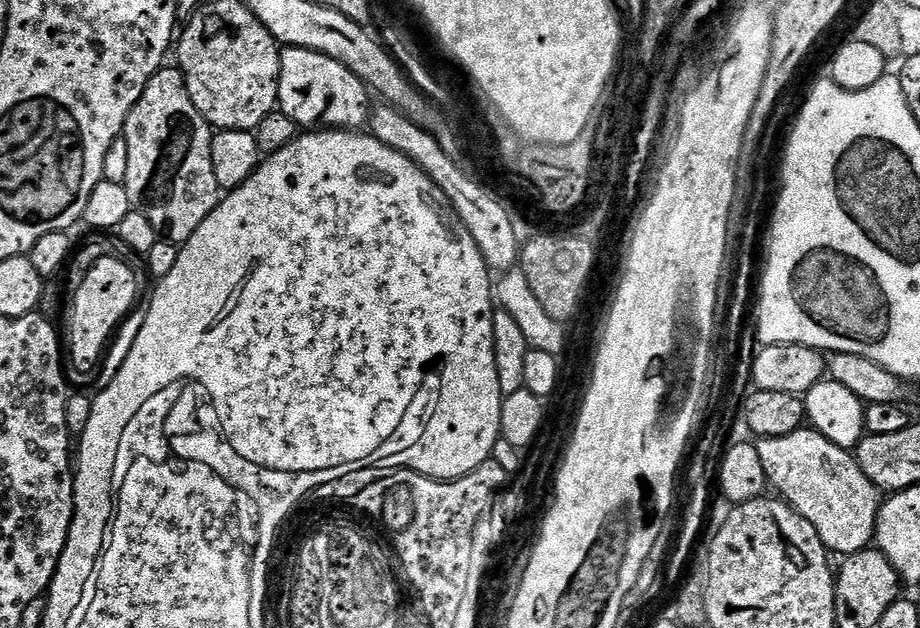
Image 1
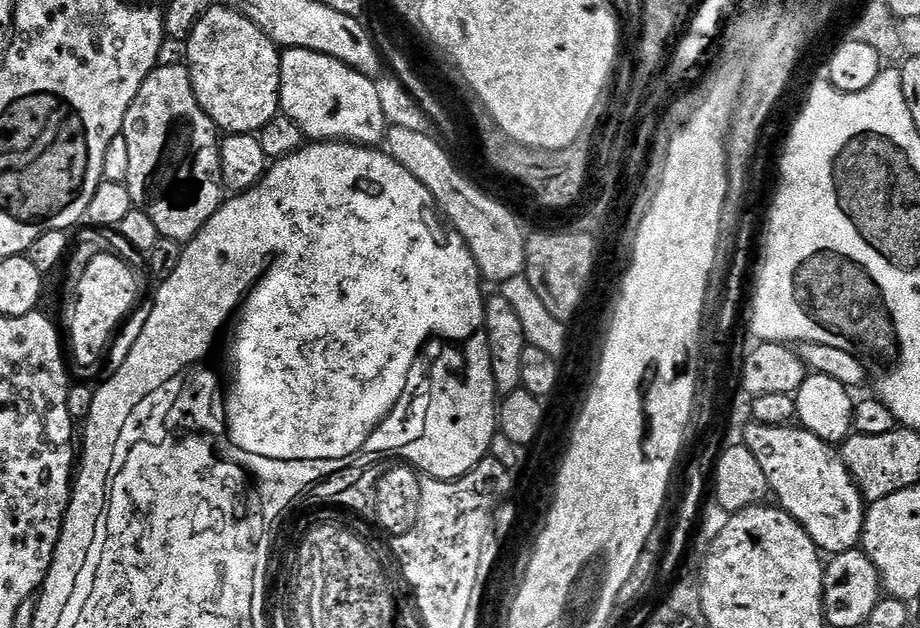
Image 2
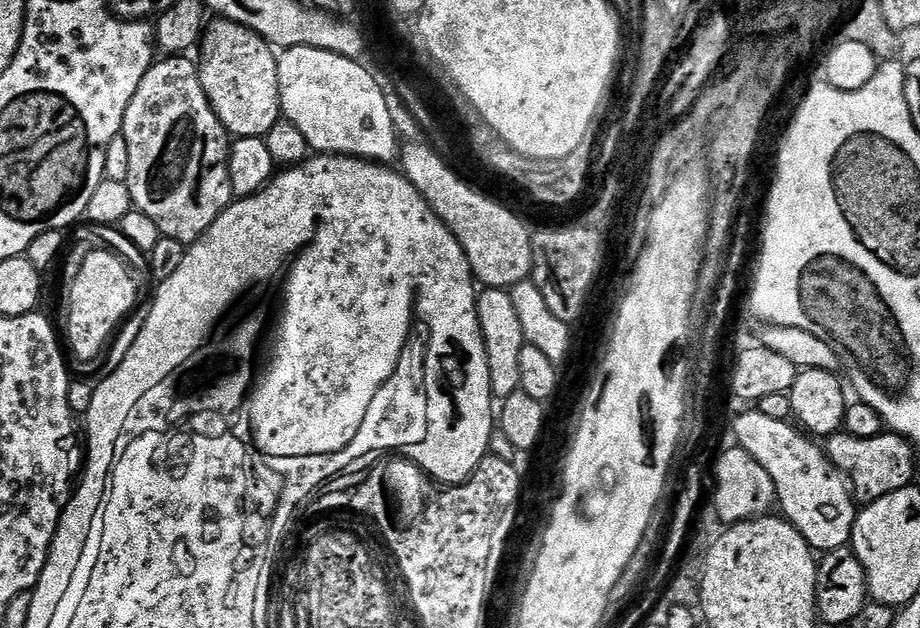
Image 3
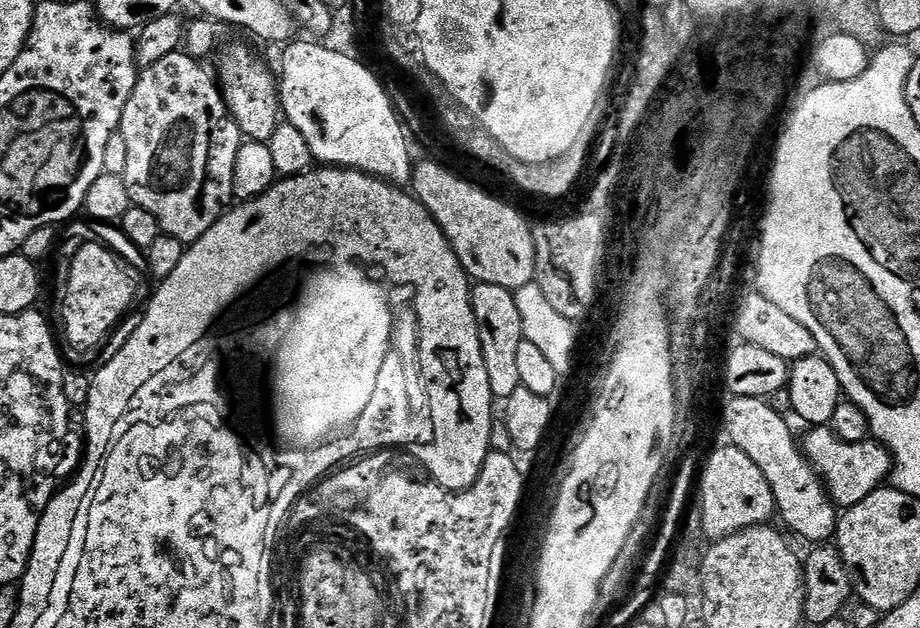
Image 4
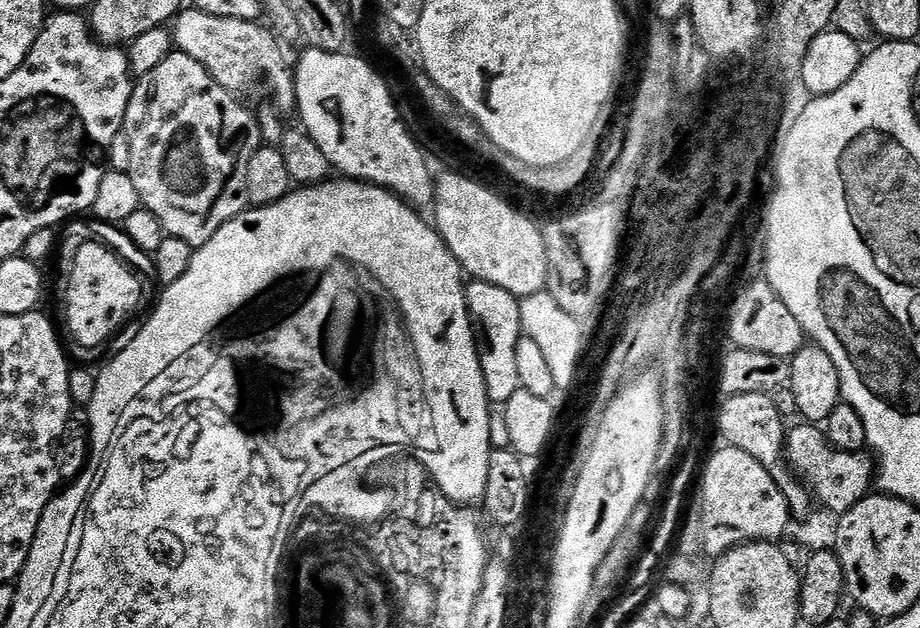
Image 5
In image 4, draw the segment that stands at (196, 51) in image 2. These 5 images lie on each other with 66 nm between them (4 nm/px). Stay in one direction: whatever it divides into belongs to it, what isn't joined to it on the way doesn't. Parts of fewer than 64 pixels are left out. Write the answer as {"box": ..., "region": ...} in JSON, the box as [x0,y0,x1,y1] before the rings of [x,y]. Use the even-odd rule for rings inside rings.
{"box":[218,44,282,142],"region":[[[232,44],[226,48],[219,53],[220,76],[218,72],[218,89],[224,98],[224,105],[240,127],[241,137],[267,142],[282,120],[277,77],[273,69],[271,72],[262,61],[256,60],[255,54],[246,45]]]}

